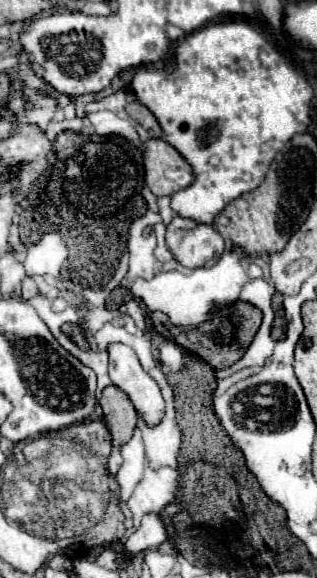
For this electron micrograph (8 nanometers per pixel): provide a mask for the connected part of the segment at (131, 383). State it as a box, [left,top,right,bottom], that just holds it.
[108,344,164,424]

